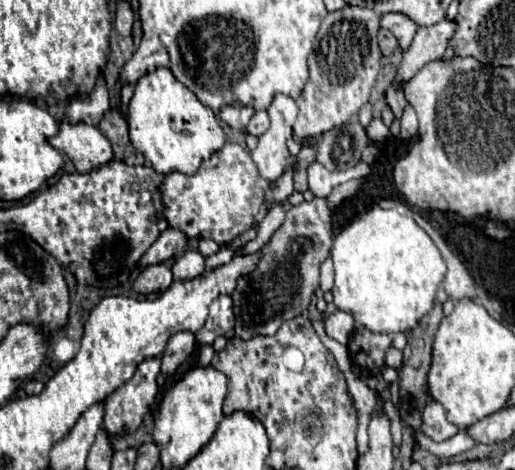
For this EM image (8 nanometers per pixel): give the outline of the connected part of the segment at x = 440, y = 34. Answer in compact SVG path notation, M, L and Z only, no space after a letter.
M446 19L432 27L420 27L410 49L404 51L404 59L398 69L398 79L408 81L412 79L412 75L416 75L416 71L420 71L420 67L440 59L448 47L448 39L452 37L454 29L454 21Z

